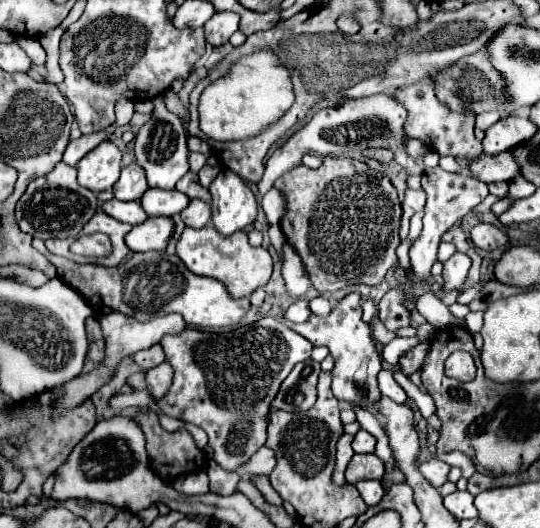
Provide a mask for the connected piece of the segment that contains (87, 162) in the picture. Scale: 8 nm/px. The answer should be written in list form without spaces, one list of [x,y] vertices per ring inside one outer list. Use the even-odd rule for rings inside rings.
[[[110,140],[102,142],[76,164],[78,184],[92,192],[112,190],[112,186],[120,178],[120,160],[120,150]]]

